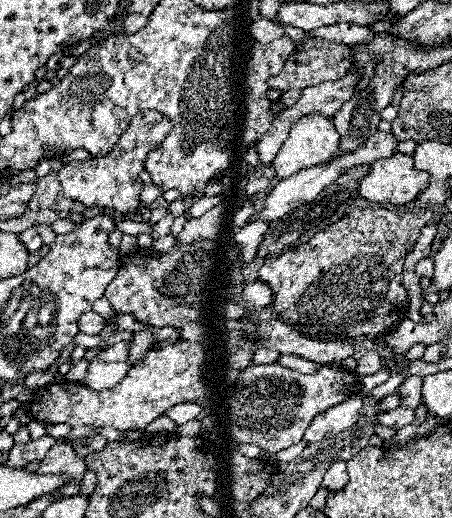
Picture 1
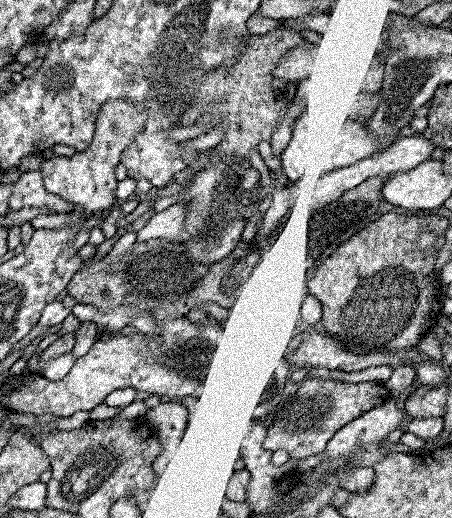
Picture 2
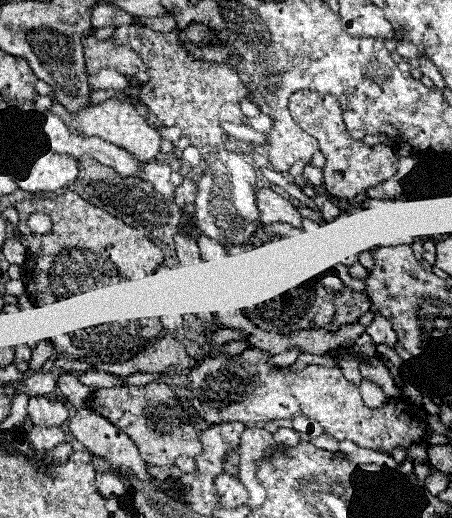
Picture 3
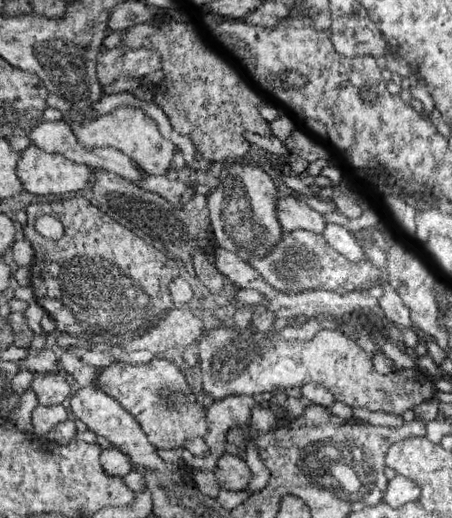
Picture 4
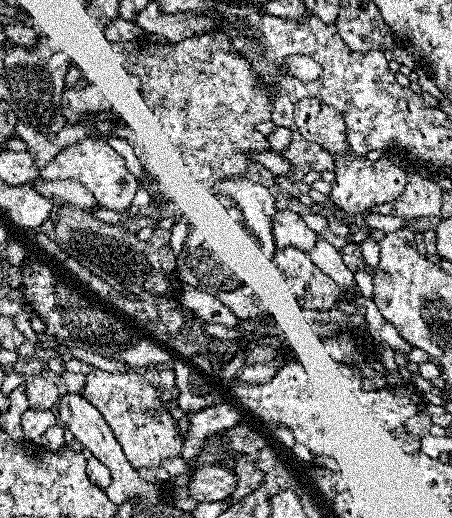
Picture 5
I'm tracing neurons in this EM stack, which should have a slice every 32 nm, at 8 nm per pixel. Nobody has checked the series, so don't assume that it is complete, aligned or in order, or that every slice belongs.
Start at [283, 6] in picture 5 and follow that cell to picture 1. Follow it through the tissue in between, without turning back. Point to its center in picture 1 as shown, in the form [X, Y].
[208, 1]

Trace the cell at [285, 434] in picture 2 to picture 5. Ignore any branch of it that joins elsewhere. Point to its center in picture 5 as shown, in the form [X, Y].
[129, 405]

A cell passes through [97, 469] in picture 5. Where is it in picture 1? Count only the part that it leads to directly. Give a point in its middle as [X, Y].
[337, 478]

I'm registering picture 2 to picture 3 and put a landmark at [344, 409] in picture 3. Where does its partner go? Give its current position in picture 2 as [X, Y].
[85, 381]

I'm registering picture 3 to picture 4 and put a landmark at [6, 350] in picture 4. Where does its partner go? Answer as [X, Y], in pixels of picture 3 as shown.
[4, 371]

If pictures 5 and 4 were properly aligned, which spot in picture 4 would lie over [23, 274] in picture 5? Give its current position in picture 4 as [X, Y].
[30, 272]

